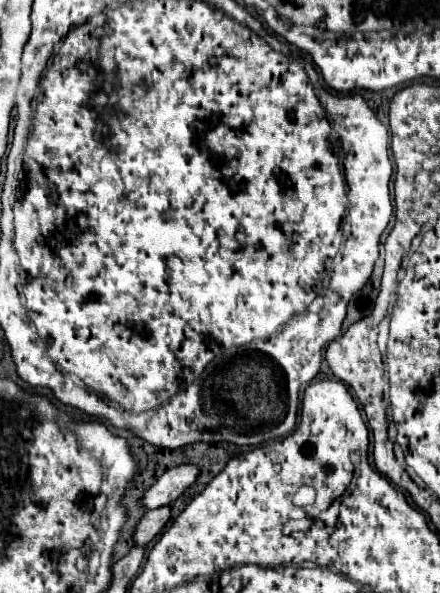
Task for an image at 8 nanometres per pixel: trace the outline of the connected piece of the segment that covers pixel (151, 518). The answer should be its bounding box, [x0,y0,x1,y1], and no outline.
[134,506,172,546]

